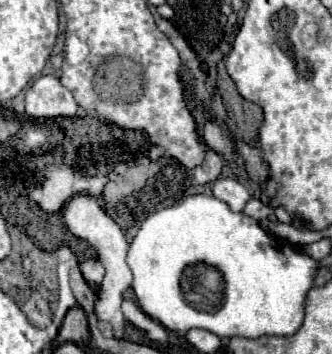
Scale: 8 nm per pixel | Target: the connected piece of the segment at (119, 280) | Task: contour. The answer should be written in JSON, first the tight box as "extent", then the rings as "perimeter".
{"extent":[62,194,132,338],"perimeter":[[[76,194],[74,198],[70,198],[64,206],[62,206],[62,222],[64,226],[78,238],[86,240],[90,246],[96,248],[98,252],[98,260],[102,262],[102,266],[106,268],[106,276],[104,282],[100,284],[98,290],[98,300],[96,300],[96,316],[102,322],[108,322],[114,330],[116,338],[124,336],[124,316],[120,310],[122,304],[122,292],[132,284],[132,274],[130,268],[126,264],[126,252],[128,252],[128,242],[124,232],[120,230],[120,226],[100,208],[98,200],[88,196],[88,194]]]}

